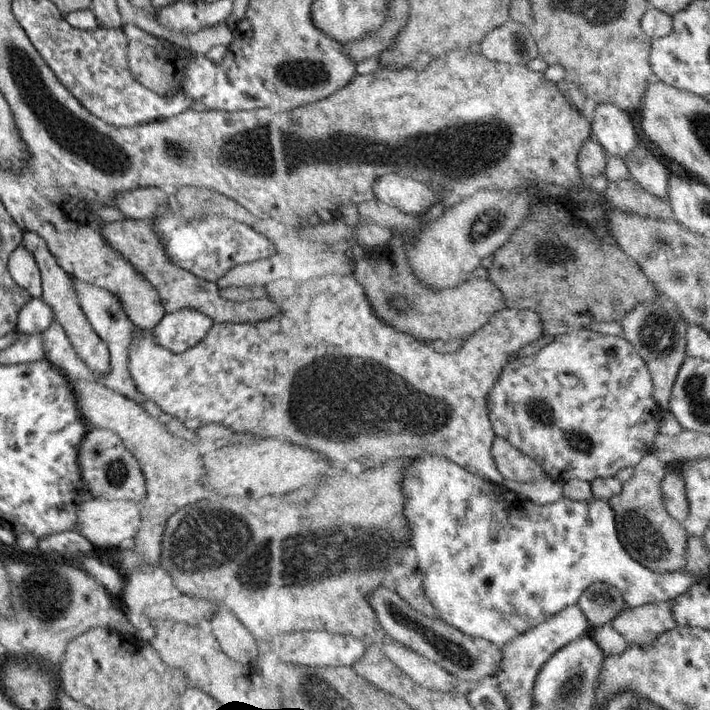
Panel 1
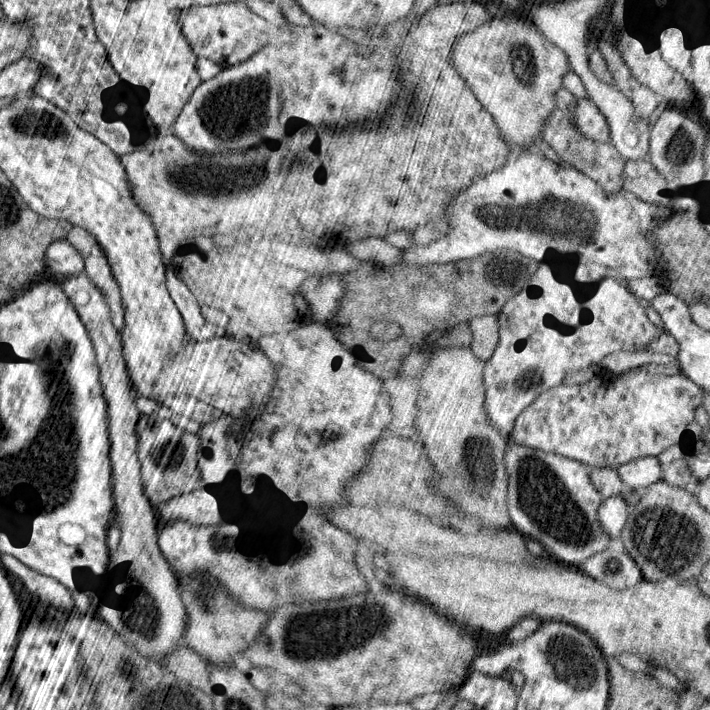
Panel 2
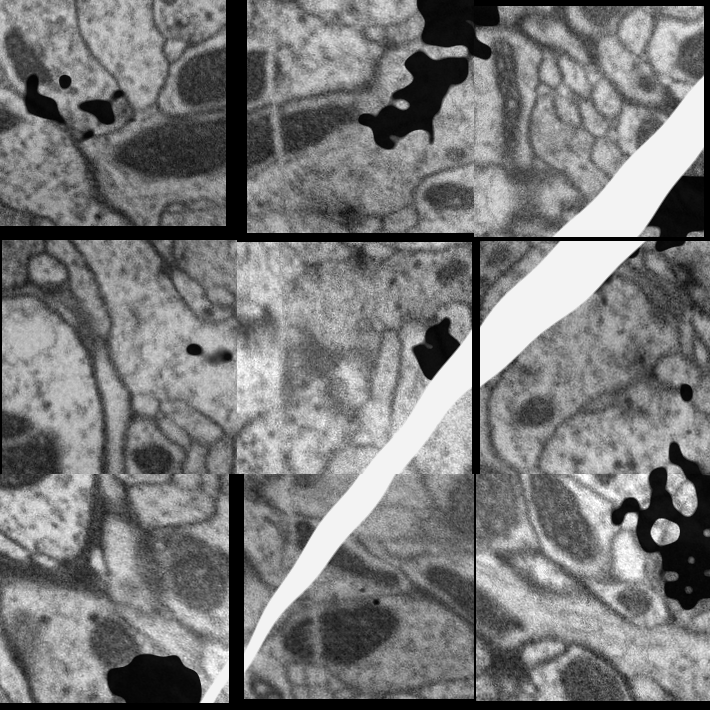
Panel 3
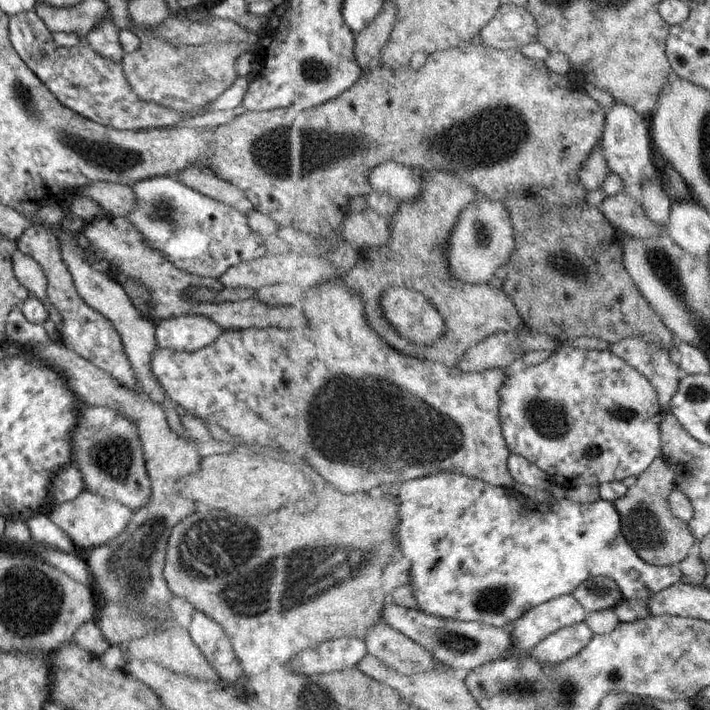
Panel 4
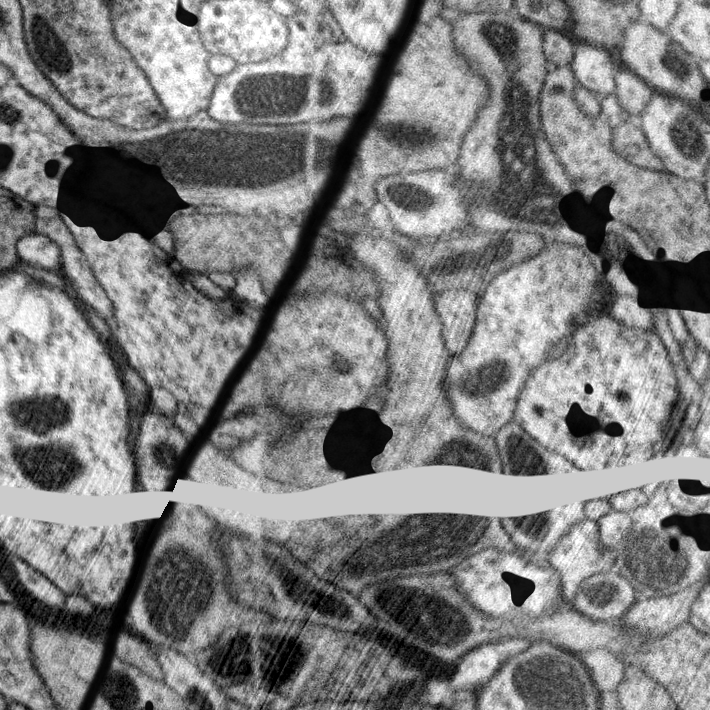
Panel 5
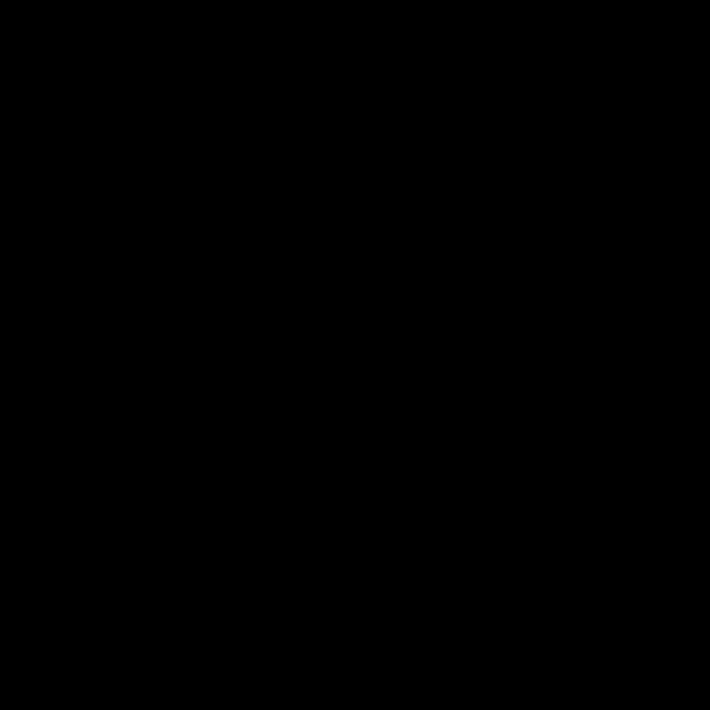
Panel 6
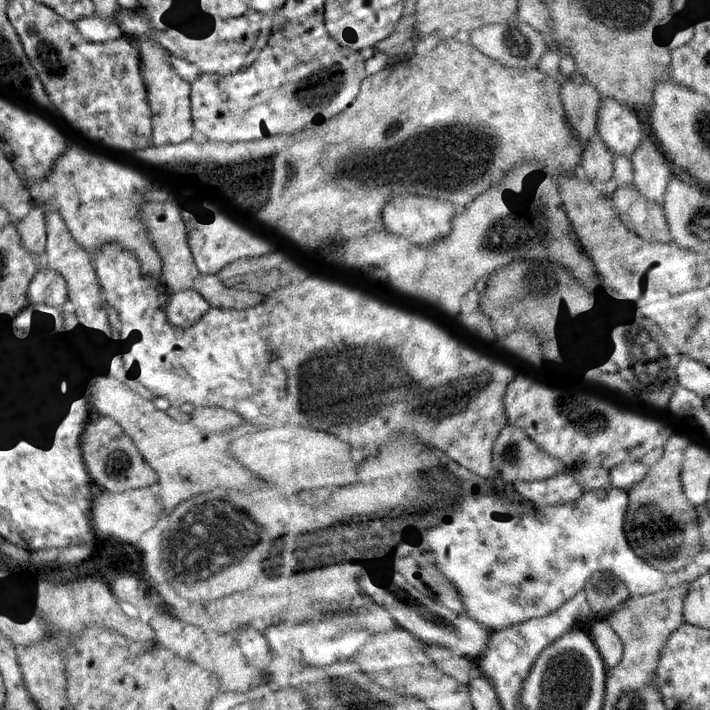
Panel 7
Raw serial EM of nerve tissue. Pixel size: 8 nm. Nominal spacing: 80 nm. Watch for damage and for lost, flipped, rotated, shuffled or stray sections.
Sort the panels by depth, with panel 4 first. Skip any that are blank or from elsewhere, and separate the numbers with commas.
4, 1, 7, 5, 3, 2

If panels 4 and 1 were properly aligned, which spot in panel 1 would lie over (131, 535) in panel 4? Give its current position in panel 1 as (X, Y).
(134, 531)

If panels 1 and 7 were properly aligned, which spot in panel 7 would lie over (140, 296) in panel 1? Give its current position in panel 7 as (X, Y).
(142, 279)

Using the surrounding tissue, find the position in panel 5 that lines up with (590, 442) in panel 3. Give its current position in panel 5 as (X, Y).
(566, 397)

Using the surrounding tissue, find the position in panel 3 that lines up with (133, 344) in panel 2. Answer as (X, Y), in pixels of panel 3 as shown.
(132, 340)

